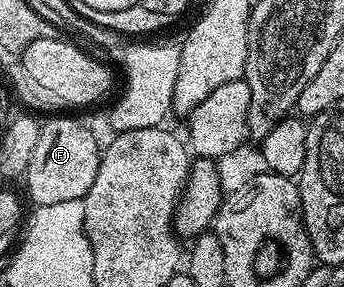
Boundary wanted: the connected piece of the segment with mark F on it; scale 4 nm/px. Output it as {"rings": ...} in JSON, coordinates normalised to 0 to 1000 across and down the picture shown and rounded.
{"rings":[[[148,415],[113,449],[108,505],[78,578],[78,679],[102,721],[166,714],[174,700],[224,700],[259,672],[270,617],[282,617],[294,498],[241,429],[218,415]]]}

